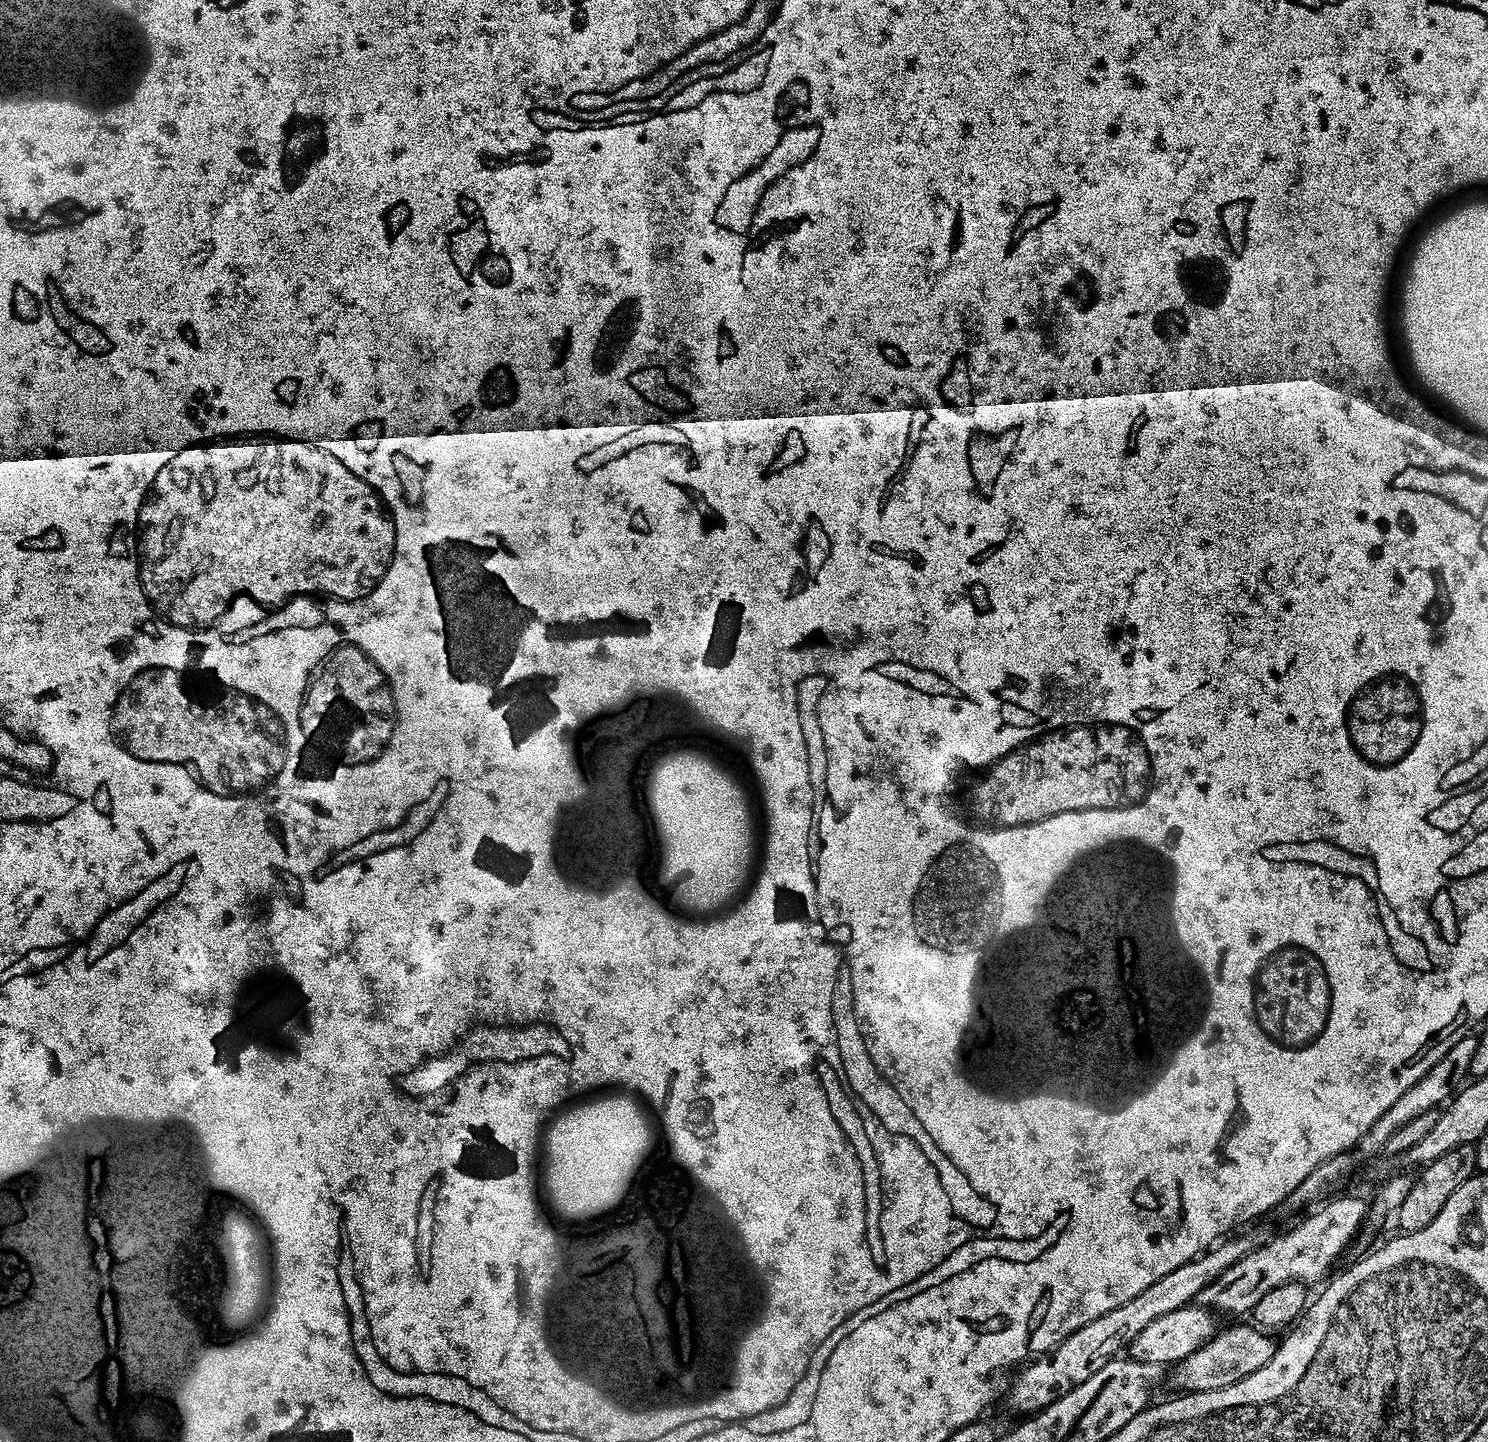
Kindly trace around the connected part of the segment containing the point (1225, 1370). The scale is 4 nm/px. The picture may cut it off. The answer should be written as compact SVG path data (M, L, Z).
M1228 1328L1217 1331L1208 1343L1190 1354L1185 1360L1175 1365L1172 1380L1181 1393L1205 1392L1218 1390L1222 1386L1230 1386L1266 1366L1278 1347L1277 1341L1267 1332L1259 1332L1256 1328Z

